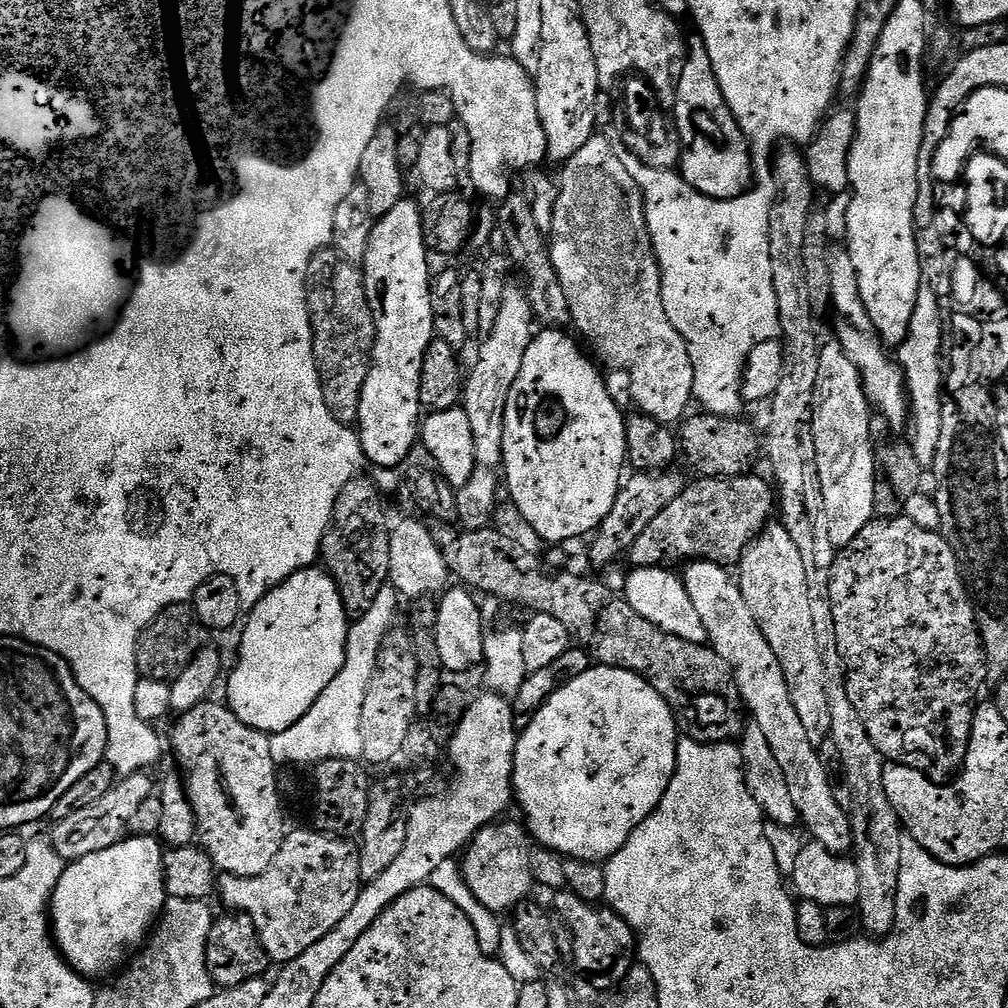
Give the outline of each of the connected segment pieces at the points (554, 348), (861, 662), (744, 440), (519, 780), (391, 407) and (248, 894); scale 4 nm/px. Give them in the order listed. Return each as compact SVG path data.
M545 327L537 331L532 337L530 346L526 350L526 358L522 358L522 370L510 390L510 398L506 409L506 422L504 423L504 437L502 438L502 450L504 451L504 462L502 465L502 480L506 485L506 492L512 495L512 504L520 511L520 516L541 536L549 540L548 544L560 546L563 540L576 540L579 536L595 533L600 523L610 514L610 506L614 506L614 498L618 498L622 487L622 477L625 475L626 461L628 458L628 447L626 446L626 426L624 425L625 413L620 413L614 397L608 393L608 384L600 377L600 372L588 361L589 353L579 348L567 335L567 331Z
M896 514L889 520L880 519L874 518L870 521L862 530L862 534L854 538L854 542L839 549L836 554L836 561L830 574L830 606L834 610L838 654L842 654L844 669L848 671L850 702L854 702L854 710L858 710L862 722L866 722L866 734L870 734L870 742L878 746L885 761L910 766L914 770L925 773L929 781L944 782L961 771L964 756L968 753L968 739L972 733L972 714L978 700L976 691L980 688L980 679L983 681L986 676L980 627L976 625L976 612L972 609L968 590L964 587L960 563L944 537L939 532L922 530L922 526L914 526L914 522L910 522L910 518L902 514Z
M699 414L692 416L684 425L678 428L678 448L688 459L690 467L704 478L719 478L721 476L742 476L753 471L752 463L762 452L762 440L744 418L735 416L713 416Z
M593 666L586 669L578 678L566 682L550 699L539 708L523 725L522 731L516 737L516 753L514 754L514 766L512 767L512 786L514 789L514 800L524 811L523 819L526 821L529 837L539 847L548 848L552 852L559 852L565 858L574 860L591 860L593 862L606 862L634 834L634 830L653 812L662 802L662 794L672 781L672 775L676 769L676 746L678 743L678 725L676 716L670 710L670 706L654 690L654 686L644 680L638 674L627 672L621 668L606 668Z
M401 198L395 206L373 223L372 233L366 246L362 271L364 289L372 317L376 323L376 345L372 351L372 369L362 386L358 435L365 457L380 468L399 469L406 454L418 443L422 423L420 407L420 371L426 350L434 339L436 327L430 306L430 272L428 276L430 251L424 244L422 208L414 201Z
M311 827L301 832L289 831L278 850L278 858L270 862L268 869L257 876L221 875L218 880L218 897L225 909L241 916L248 916L260 935L262 946L273 965L283 966L306 954L314 942L326 938L346 914L350 914L362 887L360 878L360 850L351 839L331 836L329 832L318 832Z

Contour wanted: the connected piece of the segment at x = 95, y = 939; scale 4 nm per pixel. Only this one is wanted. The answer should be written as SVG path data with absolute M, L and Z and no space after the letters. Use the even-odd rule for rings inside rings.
M129 835L122 842L110 846L110 850L86 854L86 858L71 861L65 867L50 901L50 932L64 961L75 972L85 978L115 973L145 943L164 911L164 853L165 849L156 836Z

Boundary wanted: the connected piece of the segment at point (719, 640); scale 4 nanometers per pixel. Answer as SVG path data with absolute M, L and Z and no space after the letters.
M696 558L685 568L688 569L682 572L682 579L686 594L690 594L690 602L694 602L694 610L698 610L702 626L706 626L708 644L720 655L722 662L730 666L751 723L756 724L766 742L770 742L770 750L786 777L786 787L803 829L805 827L810 832L809 837L815 843L825 846L831 853L847 855L853 849L847 809L840 807L834 798L831 775L822 762L817 745L810 742L798 718L798 710L794 710L786 674L782 674L782 666L774 650L770 650L766 634L762 634L754 614L750 614L750 606L746 606L746 598L742 598L739 583L733 573L732 576L728 573L727 567L711 564L709 560Z

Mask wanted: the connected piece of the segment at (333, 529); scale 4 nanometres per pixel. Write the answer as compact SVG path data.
M364 474L353 476L346 486L342 486L334 502L332 521L328 523L320 543L319 559L338 586L344 608L349 614L369 610L378 592L389 583L390 523L384 513L384 500L379 490L366 477Z

